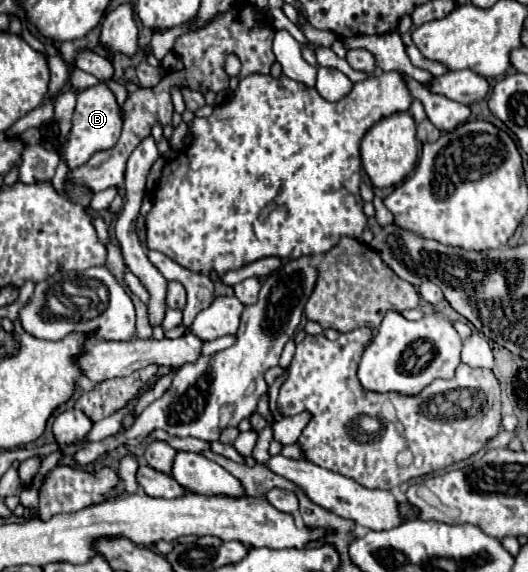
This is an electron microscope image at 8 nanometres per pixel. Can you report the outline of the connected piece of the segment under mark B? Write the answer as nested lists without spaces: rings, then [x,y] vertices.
[[[98,83],[90,89],[84,89],[78,93],[76,109],[72,115],[72,127],[68,133],[68,141],[60,141],[58,155],[66,161],[70,169],[80,167],[86,163],[96,151],[104,151],[116,145],[122,131],[122,117],[120,117],[120,105],[116,103],[114,93],[106,87],[106,83]]]

